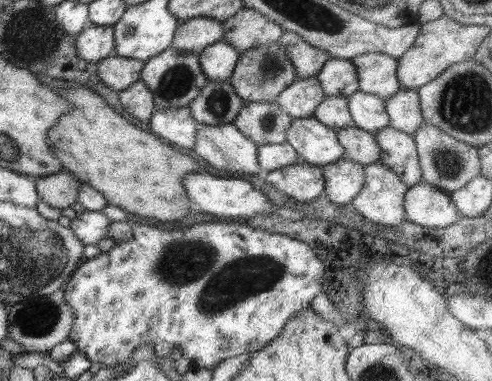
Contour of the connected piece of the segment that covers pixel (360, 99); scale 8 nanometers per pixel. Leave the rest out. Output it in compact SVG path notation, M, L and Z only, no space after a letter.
M357 90L348 96L346 101L355 127L373 135L388 126L389 119L384 101L379 97Z

